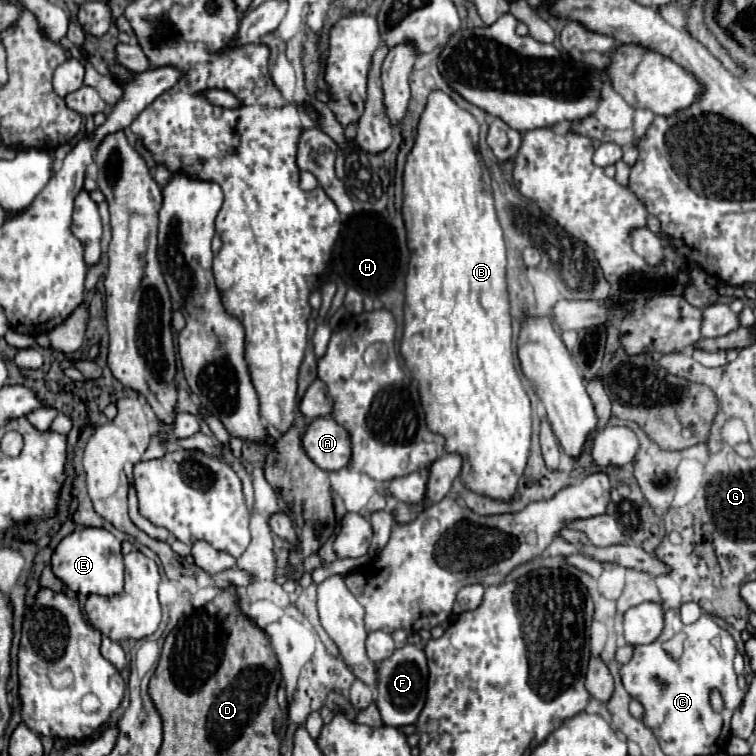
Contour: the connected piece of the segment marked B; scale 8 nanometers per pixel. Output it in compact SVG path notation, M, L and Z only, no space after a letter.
M440 90L428 96L416 144L404 168L404 206L410 266L406 276L404 336L400 354L418 380L430 432L444 436L446 452L462 456L460 482L490 500L510 502L524 474L532 440L530 400L514 368L510 304L506 292L506 248L494 212L490 174L478 152L478 122Z

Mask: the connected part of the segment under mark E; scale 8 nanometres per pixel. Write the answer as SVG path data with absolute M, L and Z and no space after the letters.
M78 528L70 536L62 538L58 548L52 556L52 570L54 574L76 594L102 594L114 596L124 588L124 562L122 562L122 548L120 540L104 530L104 528Z

